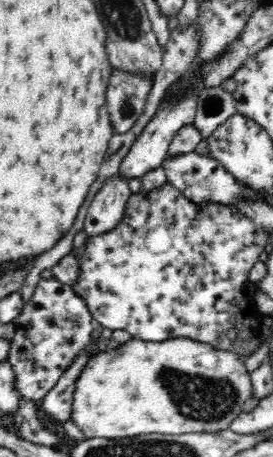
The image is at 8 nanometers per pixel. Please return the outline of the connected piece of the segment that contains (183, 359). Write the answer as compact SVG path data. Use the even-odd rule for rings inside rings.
M132 337L115 350L92 349L91 358L74 384L70 420L83 432L85 439L117 439L153 433L176 435L227 429L241 414L241 405L251 398L251 375L247 374L244 361L244 356L216 350L189 338L145 341Z

